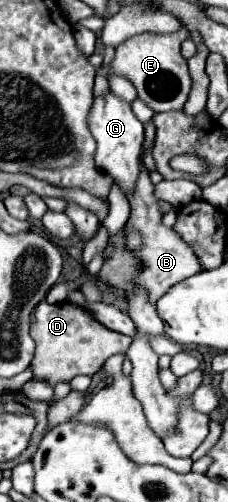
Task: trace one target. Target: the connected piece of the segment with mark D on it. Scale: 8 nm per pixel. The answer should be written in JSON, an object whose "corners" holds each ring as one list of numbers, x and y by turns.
{"corners":[[39,302,29,332,37,344,29,368,33,370,35,380,43,380,49,386,57,386,59,382,69,382,77,374,93,376,95,372,101,370,101,366,109,356,125,352,131,344,129,336,105,328,85,308,75,306,71,302,59,302,59,304]]}

